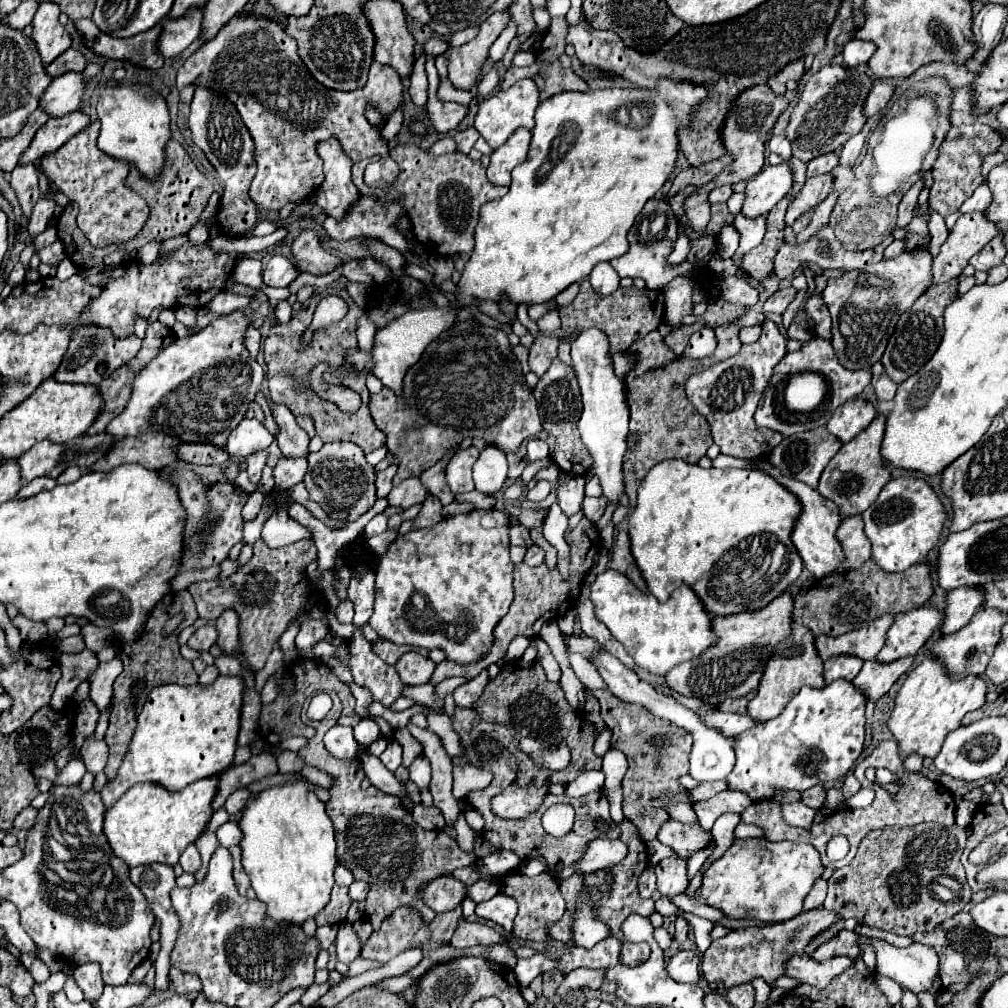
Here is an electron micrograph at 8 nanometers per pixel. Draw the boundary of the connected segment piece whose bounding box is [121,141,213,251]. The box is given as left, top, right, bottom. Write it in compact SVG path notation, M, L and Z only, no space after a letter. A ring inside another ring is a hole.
M167 141L165 155L167 155L167 161L165 161L165 167L161 171L159 181L155 181L155 183L145 181L143 175L135 167L131 169L131 173L127 177L127 185L147 201L149 219L143 225L143 229L137 233L137 237L133 237L131 241L121 245L123 249L137 251L139 247L143 247L149 241L165 241L169 237L187 233L197 223L199 215L207 207L209 197L213 195L213 185L209 183L209 179L201 171L197 171L191 157L187 155L187 151L177 141Z

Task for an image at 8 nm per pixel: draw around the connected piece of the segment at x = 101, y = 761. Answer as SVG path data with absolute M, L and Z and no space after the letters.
M89 735L81 745L81 759L83 759L85 767L95 775L99 771L103 771L103 767L107 763L107 755L109 755L109 749L107 749L105 739L99 741L99 739L95 739L95 735Z

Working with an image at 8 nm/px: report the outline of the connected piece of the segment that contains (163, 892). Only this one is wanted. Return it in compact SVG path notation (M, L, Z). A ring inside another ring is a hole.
M151 863L151 865L139 865L139 867L133 867L131 869L131 881L145 893L155 917L161 921L161 951L159 951L159 957L155 959L155 969L157 969L157 977L155 977L155 991L163 991L169 987L169 969L171 969L171 949L177 941L177 931L181 927L181 919L179 915L175 913L169 897L169 891L175 887L175 873L173 873L173 867L169 865L161 865L161 863Z

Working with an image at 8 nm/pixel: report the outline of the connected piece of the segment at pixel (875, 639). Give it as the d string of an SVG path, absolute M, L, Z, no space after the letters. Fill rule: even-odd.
M879 617L871 621L871 625L863 625L861 629L841 637L817 635L815 649L823 661L837 655L855 655L863 661L875 659L875 655L883 647L883 637L887 635L887 625L891 625L891 621L893 617Z

